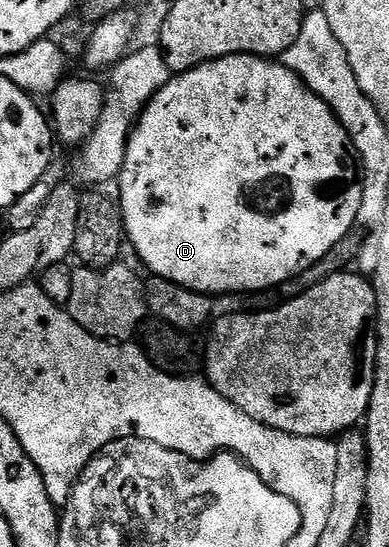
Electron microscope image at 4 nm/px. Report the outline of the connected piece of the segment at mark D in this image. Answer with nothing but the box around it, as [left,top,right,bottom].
[120,55,362,297]

